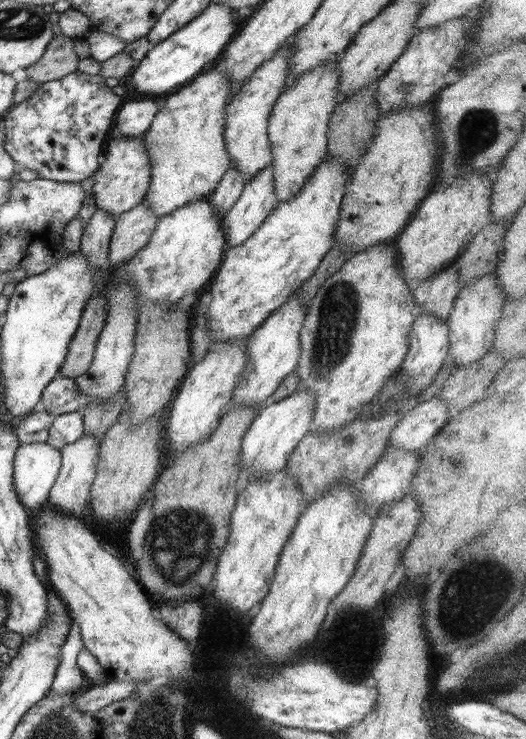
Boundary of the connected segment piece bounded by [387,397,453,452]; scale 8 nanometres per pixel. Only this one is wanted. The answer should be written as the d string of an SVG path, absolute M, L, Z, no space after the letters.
M434 397L421 402L402 417L387 444L390 447L420 452L453 415L449 406Z

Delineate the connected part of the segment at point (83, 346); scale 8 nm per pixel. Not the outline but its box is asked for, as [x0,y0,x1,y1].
[60,291,107,379]

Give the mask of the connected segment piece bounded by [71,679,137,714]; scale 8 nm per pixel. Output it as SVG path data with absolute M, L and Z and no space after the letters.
M116 679L106 681L106 684L99 687L86 686L77 693L71 705L77 712L94 714L97 710L108 706L116 700L124 700L137 690L135 682L122 682Z

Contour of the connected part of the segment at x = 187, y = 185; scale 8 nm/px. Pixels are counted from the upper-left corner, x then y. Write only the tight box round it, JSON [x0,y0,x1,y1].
[145,64,232,217]

